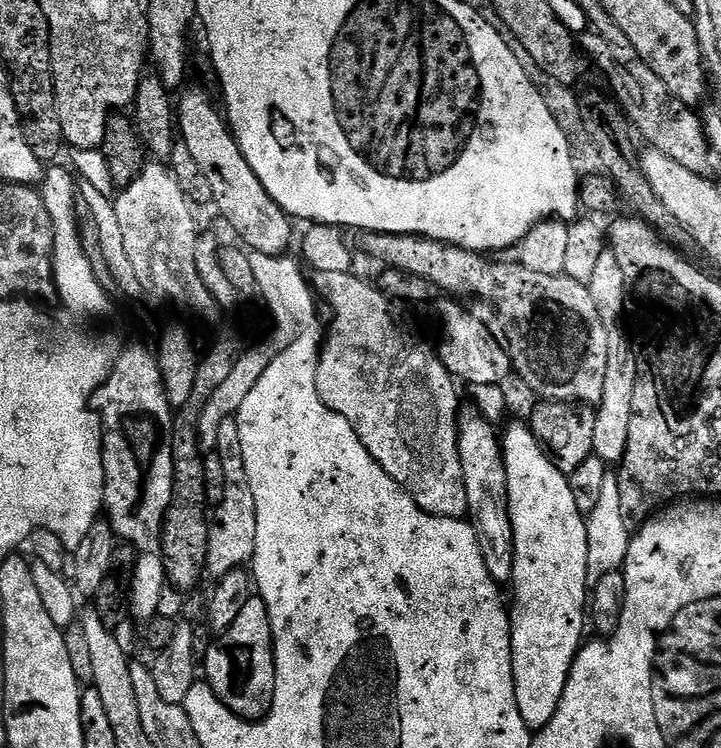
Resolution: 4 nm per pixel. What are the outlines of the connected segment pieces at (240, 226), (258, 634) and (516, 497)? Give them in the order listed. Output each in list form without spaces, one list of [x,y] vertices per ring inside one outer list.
[[[187,88],[179,93],[180,100],[178,96],[175,101],[174,124],[179,139],[190,146],[194,162],[198,162],[202,174],[206,174],[206,179],[210,181],[214,208],[224,215],[225,222],[240,235],[239,243],[253,253],[285,255],[289,251],[288,243],[292,240],[293,221],[274,202],[274,198],[266,194],[262,182],[258,182],[254,170],[250,170],[221,109],[212,105],[211,98],[202,89]]]
[[[254,594],[250,602],[242,606],[242,611],[238,613],[238,618],[234,618],[232,625],[215,639],[208,653],[202,656],[203,679],[233,714],[248,722],[259,721],[272,706],[276,681],[270,618],[259,595]]]
[[[527,423],[512,424],[502,432],[502,459],[508,491],[508,517],[514,538],[514,570],[510,581],[510,589],[516,595],[510,600],[514,694],[518,698],[518,714],[522,714],[522,722],[526,722],[529,730],[539,730],[558,714],[562,690],[566,690],[576,653],[585,639],[586,605],[590,600],[586,562],[588,526],[584,515],[574,506],[568,476],[553,466]]]

